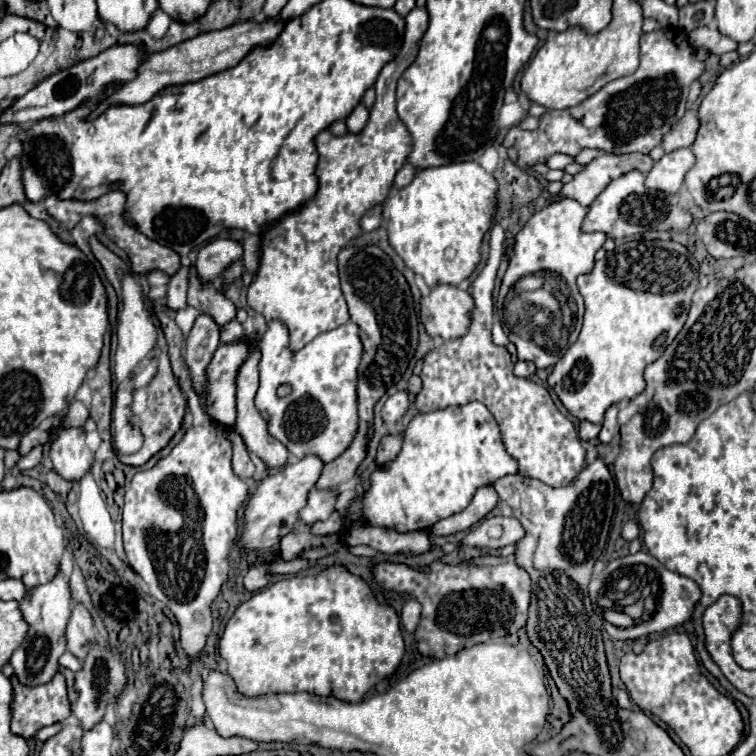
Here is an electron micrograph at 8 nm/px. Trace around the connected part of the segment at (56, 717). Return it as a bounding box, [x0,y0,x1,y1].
[12,673,71,739]

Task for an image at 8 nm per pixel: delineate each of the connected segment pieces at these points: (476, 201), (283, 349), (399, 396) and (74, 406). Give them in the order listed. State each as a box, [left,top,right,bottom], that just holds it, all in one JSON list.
[[382,161,498,287],[254,321,362,463],[382,391,410,425],[60,401,90,427]]

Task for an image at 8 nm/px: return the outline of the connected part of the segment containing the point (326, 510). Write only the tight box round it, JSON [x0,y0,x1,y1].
[300,489,338,523]

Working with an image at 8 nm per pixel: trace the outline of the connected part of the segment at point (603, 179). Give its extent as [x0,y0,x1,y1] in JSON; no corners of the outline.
[554,153,654,207]

